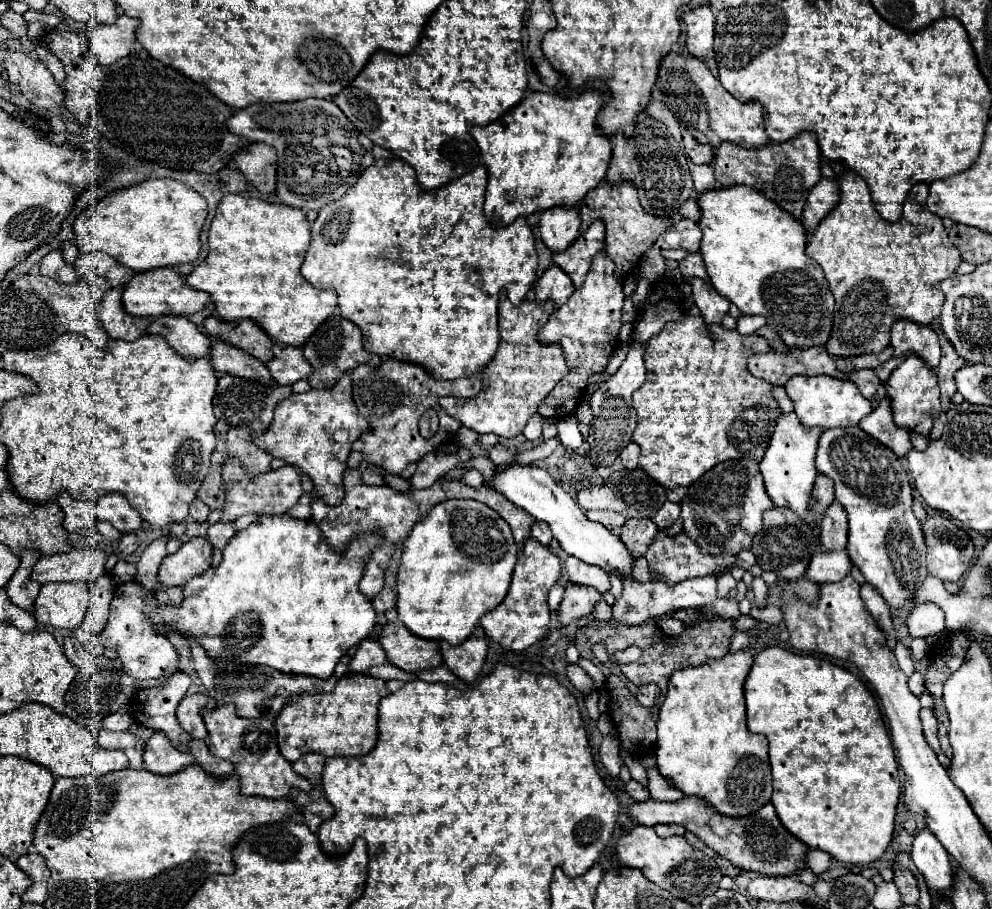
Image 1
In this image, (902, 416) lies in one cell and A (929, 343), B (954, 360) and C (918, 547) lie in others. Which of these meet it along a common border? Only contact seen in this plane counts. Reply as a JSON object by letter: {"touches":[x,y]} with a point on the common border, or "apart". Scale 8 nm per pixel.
{"A":{"touches":[925,363]},"B":{"touches":[937,380]},"C":"apart"}

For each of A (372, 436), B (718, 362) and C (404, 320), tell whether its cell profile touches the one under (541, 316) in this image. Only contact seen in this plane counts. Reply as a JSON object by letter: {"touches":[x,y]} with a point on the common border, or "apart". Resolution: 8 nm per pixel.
{"A":{"touches":[462,398]},"B":"apart","C":{"touches":[497,322]}}

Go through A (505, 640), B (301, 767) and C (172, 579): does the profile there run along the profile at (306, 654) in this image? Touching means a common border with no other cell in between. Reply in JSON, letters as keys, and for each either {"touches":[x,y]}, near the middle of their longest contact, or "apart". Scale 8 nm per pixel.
{"A":"apart","B":"apart","C":{"touches":[195,577]}}

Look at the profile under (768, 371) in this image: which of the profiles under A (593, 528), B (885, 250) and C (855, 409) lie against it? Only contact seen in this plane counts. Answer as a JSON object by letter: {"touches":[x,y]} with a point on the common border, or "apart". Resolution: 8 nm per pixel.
{"A":"apart","B":{"touches":[828,353]},"C":{"touches":[813,375]}}

